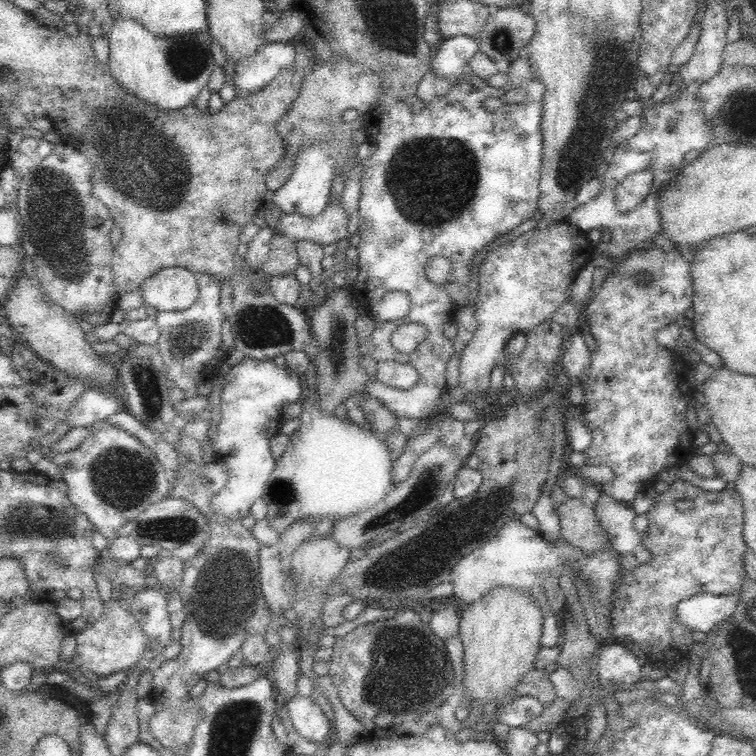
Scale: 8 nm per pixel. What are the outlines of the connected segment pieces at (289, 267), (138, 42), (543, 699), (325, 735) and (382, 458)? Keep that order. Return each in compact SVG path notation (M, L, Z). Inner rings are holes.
M275 234L270 241L270 252L260 272L266 277L294 274L300 263L296 253L296 239L285 234Z
M116 19L107 39L110 75L130 94L158 110L178 111L193 104L218 67L210 51L214 40L208 30L164 38L153 35L134 19Z
M534 666L516 684L513 695L532 696L543 705L544 709L547 709L554 700L558 699L554 685L550 681L548 674L549 672L545 669L540 670Z
M294 696L292 700L286 704L288 708L288 716L291 722L294 723L293 729L299 734L301 739L310 740L316 744L328 743L333 739L334 730L332 729L331 721L325 716L320 706L320 701L314 700L312 696L302 697Z
M316 396L303 400L300 425L289 436L284 454L265 483L268 525L281 534L302 516L346 518L368 510L386 496L392 486L390 451L382 437L365 427L342 420L320 407Z

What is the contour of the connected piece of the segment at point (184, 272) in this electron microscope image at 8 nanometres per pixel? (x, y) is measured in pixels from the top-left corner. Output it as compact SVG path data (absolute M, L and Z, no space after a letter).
M180 266L161 268L156 274L144 280L139 290L142 292L143 304L154 306L160 312L183 311L184 309L190 308L196 302L199 294L196 274Z

